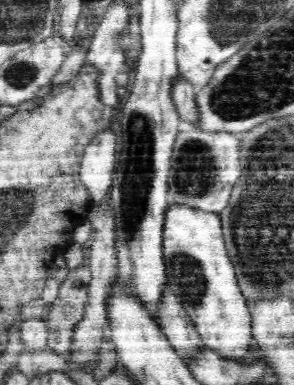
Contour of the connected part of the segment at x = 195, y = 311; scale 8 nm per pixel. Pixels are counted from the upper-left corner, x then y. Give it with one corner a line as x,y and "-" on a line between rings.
178,204
168,209
162,241
168,288
180,298
203,345
237,362
254,347
254,339
248,303
240,293
234,265
226,251
221,215

